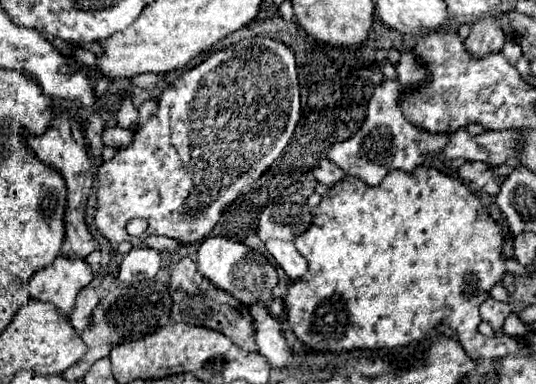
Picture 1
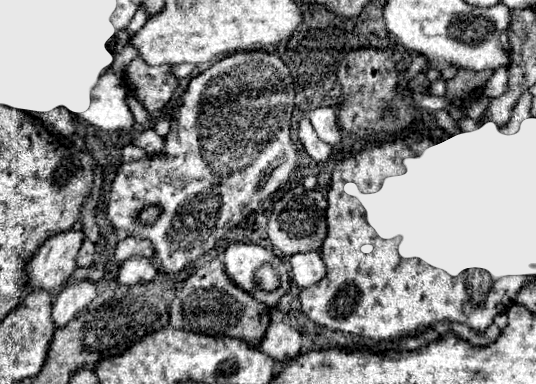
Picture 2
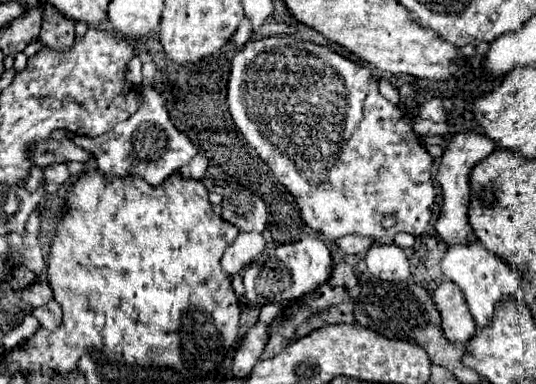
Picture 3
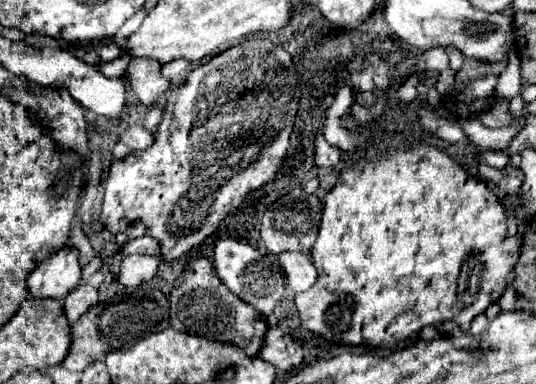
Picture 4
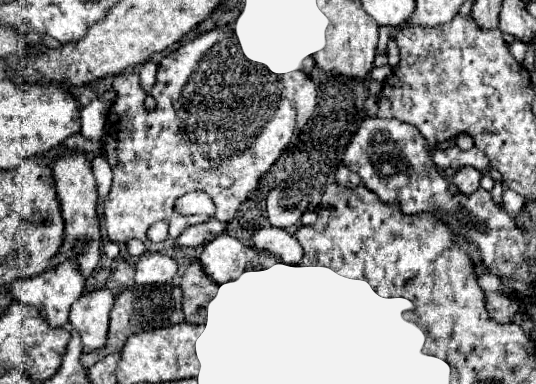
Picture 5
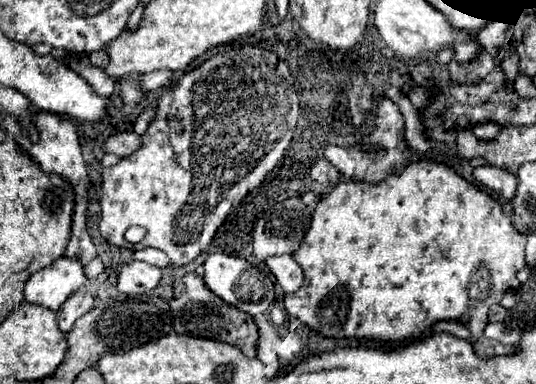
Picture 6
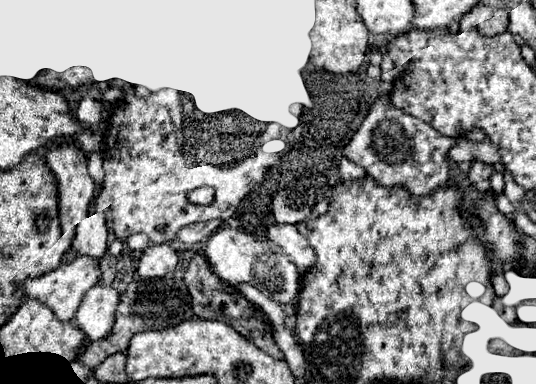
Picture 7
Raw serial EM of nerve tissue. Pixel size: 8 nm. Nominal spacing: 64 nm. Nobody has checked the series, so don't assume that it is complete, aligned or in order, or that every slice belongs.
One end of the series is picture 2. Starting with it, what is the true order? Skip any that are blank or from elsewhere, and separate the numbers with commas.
2, 4, 6, 1, 3, 7, 5

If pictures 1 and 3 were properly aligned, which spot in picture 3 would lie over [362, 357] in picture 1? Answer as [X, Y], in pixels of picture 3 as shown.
[166, 366]

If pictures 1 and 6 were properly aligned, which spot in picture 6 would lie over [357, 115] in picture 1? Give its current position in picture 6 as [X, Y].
[357, 125]

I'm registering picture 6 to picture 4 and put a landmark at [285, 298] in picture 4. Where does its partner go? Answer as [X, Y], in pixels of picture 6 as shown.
[276, 302]

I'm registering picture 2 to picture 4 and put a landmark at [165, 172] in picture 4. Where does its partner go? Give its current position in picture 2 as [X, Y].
[174, 169]

